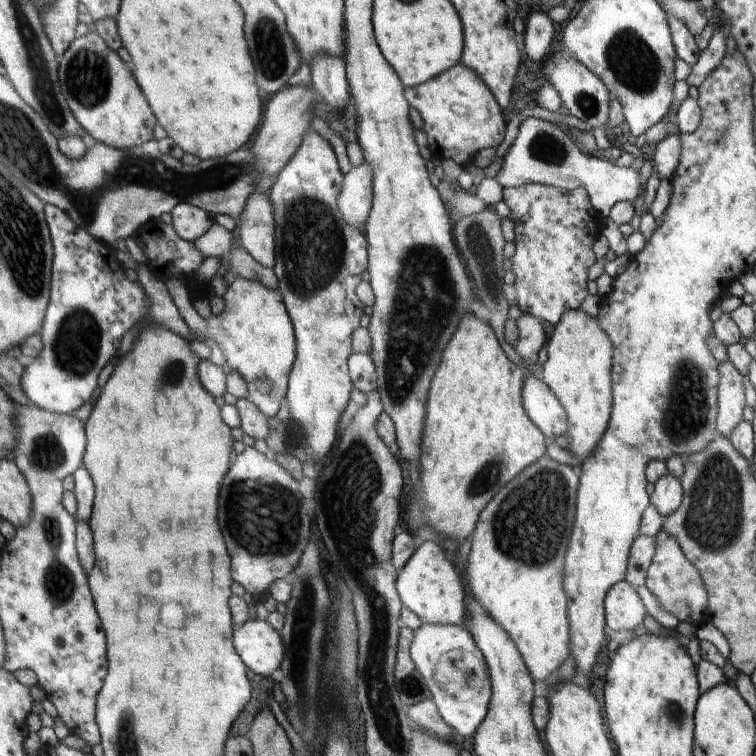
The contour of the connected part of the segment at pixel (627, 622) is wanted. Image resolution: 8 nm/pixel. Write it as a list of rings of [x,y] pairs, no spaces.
[[[628,582],[617,583],[608,592],[607,601],[607,624],[613,632],[622,630],[638,631],[643,625],[643,617],[647,610],[643,605],[636,588]]]

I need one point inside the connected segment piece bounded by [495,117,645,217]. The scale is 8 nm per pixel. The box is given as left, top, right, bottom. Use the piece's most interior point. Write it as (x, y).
(545, 153)

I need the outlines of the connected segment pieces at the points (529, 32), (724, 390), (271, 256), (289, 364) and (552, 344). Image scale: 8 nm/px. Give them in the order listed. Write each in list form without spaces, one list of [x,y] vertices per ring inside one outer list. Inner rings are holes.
[[[544,8],[530,14],[525,25],[524,45],[532,61],[544,62],[551,54],[554,34],[556,34],[556,26],[553,23],[548,16],[548,11]]]
[[[730,360],[720,364],[718,385],[718,434],[730,439],[729,433],[743,419],[746,405],[743,376]]]
[[[266,193],[250,197],[240,218],[238,242],[256,263],[268,269],[275,267],[274,208]]]
[[[178,278],[164,284],[189,329],[210,347],[217,346],[226,359],[226,366],[242,376],[248,387],[246,399],[252,402],[266,419],[276,417],[287,394],[288,380],[296,359],[295,333],[286,306],[277,290],[269,290],[258,282],[236,279],[226,287],[226,302],[220,314],[202,318],[194,309],[194,298]]]
[[[572,310],[568,311],[556,326],[547,347],[548,360],[540,368],[541,380],[552,390],[560,405],[566,410],[568,429],[565,434],[570,437],[568,450],[581,461],[582,466],[582,462],[596,452],[611,423],[610,408],[614,408],[614,390],[610,388],[610,366],[614,366],[614,345],[611,344],[611,338],[600,329],[596,318],[582,310]]]

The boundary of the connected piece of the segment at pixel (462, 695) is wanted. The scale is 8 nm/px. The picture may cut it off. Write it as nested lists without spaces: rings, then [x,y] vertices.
[[[423,623],[415,631],[411,658],[426,679],[431,700],[438,706],[440,717],[462,738],[472,738],[482,725],[492,697],[491,679],[485,655],[471,632],[463,625]]]

